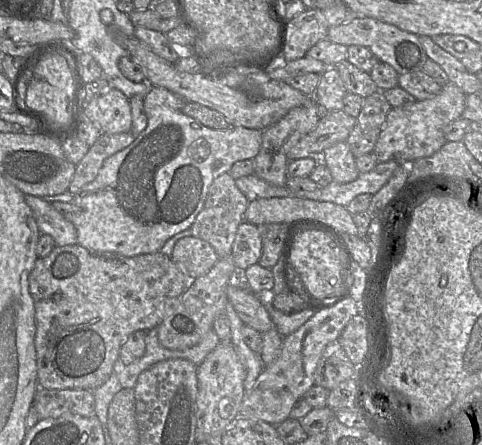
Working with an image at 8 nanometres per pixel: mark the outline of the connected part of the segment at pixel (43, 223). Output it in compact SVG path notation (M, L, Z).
M25 195L41 234L50 235L56 246L78 244L75 225L42 197Z

